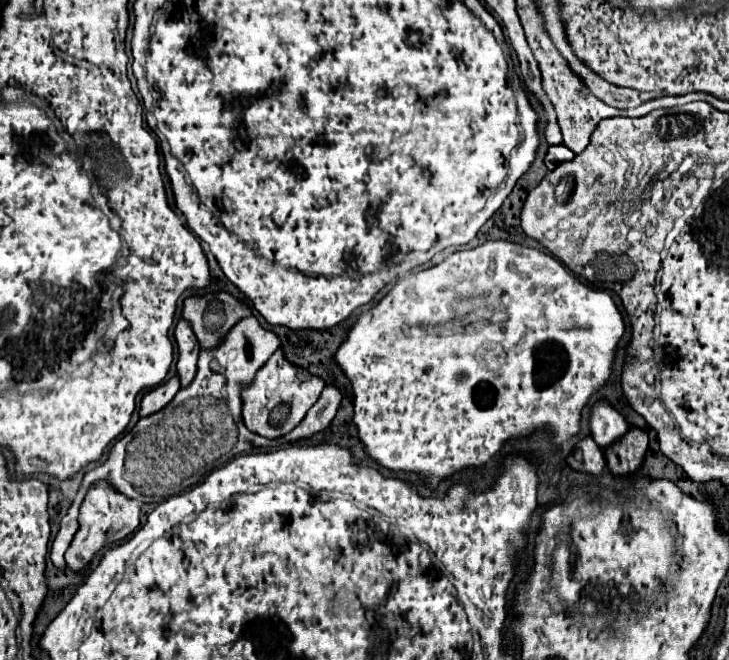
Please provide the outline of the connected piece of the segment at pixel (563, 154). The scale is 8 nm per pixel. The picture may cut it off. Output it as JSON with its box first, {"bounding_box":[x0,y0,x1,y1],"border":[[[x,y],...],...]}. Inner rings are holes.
{"bounding_box":[544,145,574,171],"border":[[[550,145],[548,153],[544,157],[544,165],[552,171],[558,163],[568,161],[568,159],[574,159],[574,153],[568,147],[564,147],[564,145]]]}

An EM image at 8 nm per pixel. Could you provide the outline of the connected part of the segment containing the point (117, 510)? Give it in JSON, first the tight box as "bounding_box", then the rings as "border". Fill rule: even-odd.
{"bounding_box":[66,481,142,571],"border":[[[96,481],[96,485],[92,485],[92,489],[88,489],[86,499],[80,507],[80,517],[78,517],[80,527],[66,553],[68,567],[74,571],[80,571],[82,567],[86,567],[92,561],[92,557],[102,547],[114,545],[122,539],[126,539],[128,535],[132,535],[140,525],[140,515],[142,515],[140,501],[128,499],[122,493],[116,493],[116,489],[112,489],[112,485],[108,485],[108,481]]]}

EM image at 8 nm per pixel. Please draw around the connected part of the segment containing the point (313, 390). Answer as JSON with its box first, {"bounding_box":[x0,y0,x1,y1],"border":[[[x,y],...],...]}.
{"bounding_box":[242,349,324,439],"border":[[[276,349],[276,353],[258,369],[258,373],[250,381],[250,385],[242,385],[244,423],[252,433],[268,437],[268,439],[286,435],[304,419],[308,409],[320,397],[322,389],[324,389],[322,377],[316,377],[310,371],[290,363],[284,357],[284,351]]]}

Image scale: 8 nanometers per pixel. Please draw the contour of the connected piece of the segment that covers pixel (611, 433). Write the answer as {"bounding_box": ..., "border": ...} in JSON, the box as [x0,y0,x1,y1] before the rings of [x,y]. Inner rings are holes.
{"bounding_box":[590,399,628,449],"border":[[[600,399],[594,403],[590,413],[590,431],[594,441],[604,449],[606,445],[618,441],[628,431],[626,419],[612,407],[608,399]]]}

